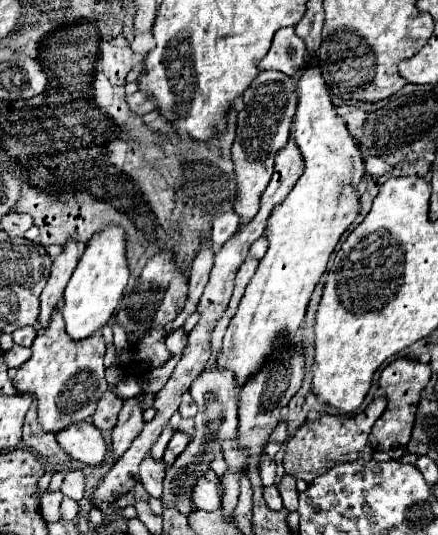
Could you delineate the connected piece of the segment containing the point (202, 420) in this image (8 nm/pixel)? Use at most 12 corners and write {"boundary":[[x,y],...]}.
{"boundary":[[213,361],[191,385],[197,435],[167,467],[163,505],[191,487],[237,435],[235,373]]}

